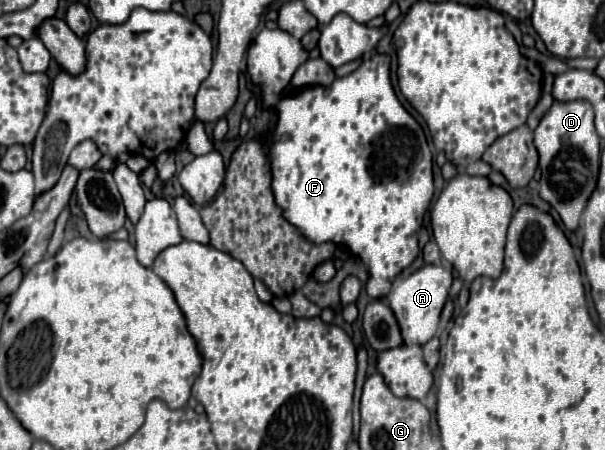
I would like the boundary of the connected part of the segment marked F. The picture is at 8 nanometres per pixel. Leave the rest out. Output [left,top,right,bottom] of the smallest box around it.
[247,30,435,298]

